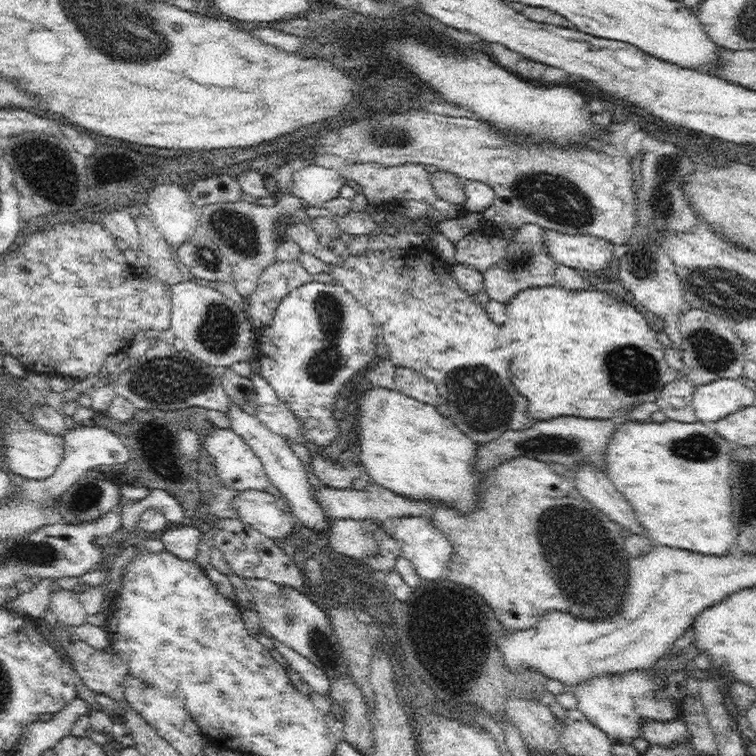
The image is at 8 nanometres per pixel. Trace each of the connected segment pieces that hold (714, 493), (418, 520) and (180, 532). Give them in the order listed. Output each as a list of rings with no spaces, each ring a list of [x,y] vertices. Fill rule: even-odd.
[[[624,422],[612,436],[606,452],[606,474],[617,490],[632,505],[646,536],[657,545],[680,548],[722,556],[732,551],[740,529],[732,520],[732,479],[730,479],[730,456],[739,448],[720,436],[716,425],[696,422]]]
[[[423,516],[398,517],[390,522],[390,529],[392,536],[401,546],[401,555],[414,565],[422,582],[447,577],[452,543],[433,525],[431,520]]]
[[[188,525],[168,527],[160,536],[165,549],[180,560],[195,560],[202,538],[203,533],[198,527]]]

